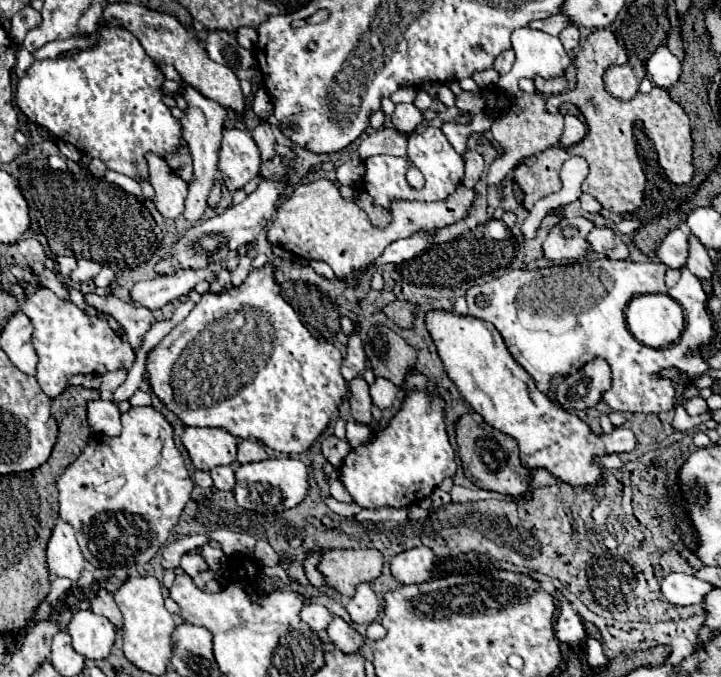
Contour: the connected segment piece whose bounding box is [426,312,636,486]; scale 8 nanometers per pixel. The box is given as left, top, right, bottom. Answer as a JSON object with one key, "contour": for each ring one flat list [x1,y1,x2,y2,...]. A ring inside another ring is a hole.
{"contour":[[430,312,426,324,444,368,464,400,496,430,518,440,520,460,524,460,528,468,548,468,562,482,588,486,596,484,602,474,602,468,594,462,596,454,634,450,636,436,632,430,620,426,614,428,612,434,596,436,576,414,568,414,552,404,552,400,534,386,534,380,518,368,500,332,490,322,454,312]]}

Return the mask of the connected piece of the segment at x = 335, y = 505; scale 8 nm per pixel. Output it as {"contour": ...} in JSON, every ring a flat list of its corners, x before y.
{"contour":[[327,497,324,499,325,504,336,514,340,516,344,516,346,518,352,517,359,512,361,512,363,509,356,504,355,502,352,502,350,504,342,503,337,501,336,499,330,497]]}

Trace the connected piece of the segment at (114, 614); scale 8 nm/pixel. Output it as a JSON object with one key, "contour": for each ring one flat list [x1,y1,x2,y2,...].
{"contour":[[98,592,98,596,96,596,94,602,92,602,92,612,98,614,98,616,108,618,114,626,122,628,122,614,120,614,120,610,116,608,116,602,114,602,112,594,108,594,108,592]]}

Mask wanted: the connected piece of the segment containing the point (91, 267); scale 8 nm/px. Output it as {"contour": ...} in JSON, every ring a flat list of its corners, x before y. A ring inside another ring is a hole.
{"contour":[[78,260,78,268,70,274,70,280,72,282,86,282,86,280,92,280,92,276,96,276,100,272,100,264,92,262,92,260]]}

